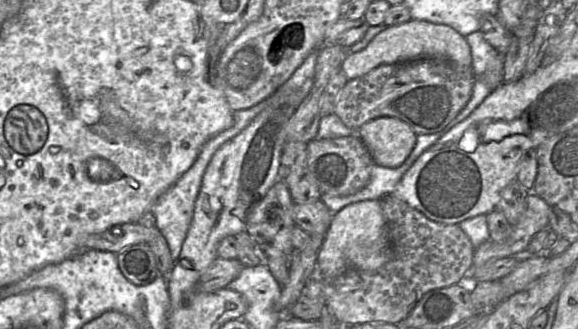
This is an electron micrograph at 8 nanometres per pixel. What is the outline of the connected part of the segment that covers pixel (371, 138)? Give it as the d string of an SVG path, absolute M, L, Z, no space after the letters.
M389 116L370 120L356 132L374 162L388 168L401 166L412 152L417 139L417 134L406 122Z

